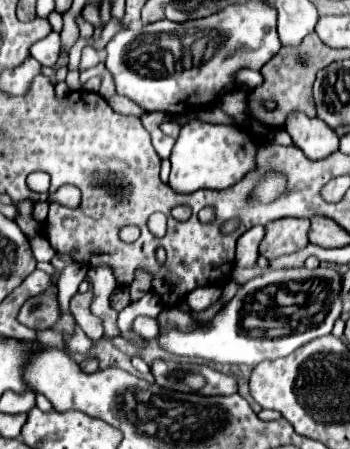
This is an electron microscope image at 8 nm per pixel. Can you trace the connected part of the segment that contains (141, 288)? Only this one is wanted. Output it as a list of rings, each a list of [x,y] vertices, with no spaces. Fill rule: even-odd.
[[[138,268],[136,270],[136,276],[134,276],[134,284],[132,284],[132,300],[140,300],[150,288],[152,288],[152,280],[154,280],[154,274],[150,270],[144,270],[144,268]]]

